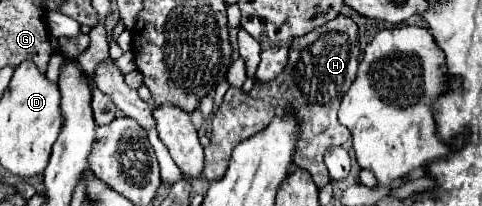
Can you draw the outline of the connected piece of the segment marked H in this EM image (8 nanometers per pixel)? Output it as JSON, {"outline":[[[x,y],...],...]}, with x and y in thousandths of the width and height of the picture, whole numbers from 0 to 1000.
{"outline":[[[697,78],[680,117],[606,194],[598,311],[589,350],[573,369],[573,388],[560,388],[556,408],[527,408],[515,456],[498,427],[477,427],[440,563],[436,699],[423,718],[423,864],[432,883],[456,874],[473,825],[477,748],[490,699],[515,660],[527,660],[531,641],[544,641],[568,563],[610,544],[614,583],[622,592],[622,680],[606,757],[610,796],[627,825],[639,825],[660,922],[668,922],[685,883],[668,777],[672,728],[685,709],[705,709],[726,670],[722,621],[701,592],[701,515],[739,379],[743,272],[743,126],[718,78]]]}

